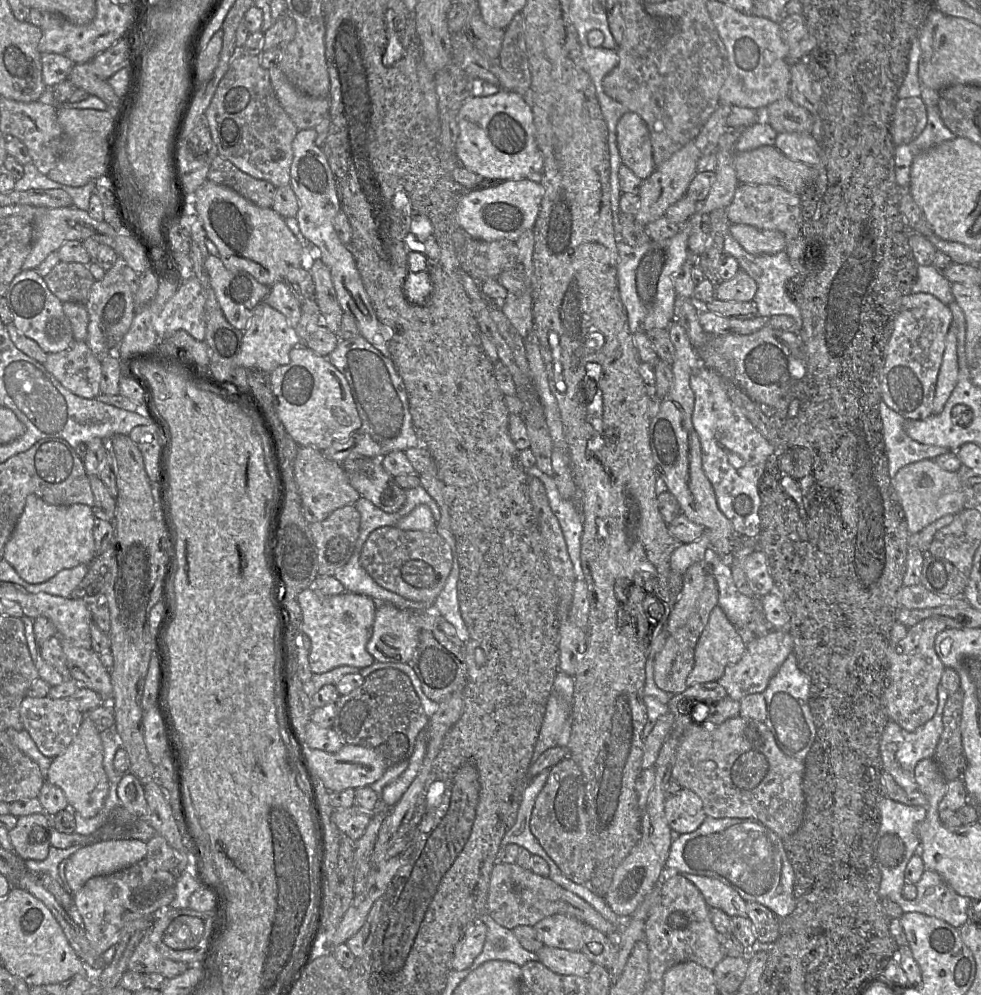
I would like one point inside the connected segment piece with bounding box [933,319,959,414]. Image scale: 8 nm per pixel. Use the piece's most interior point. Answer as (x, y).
(947, 379)

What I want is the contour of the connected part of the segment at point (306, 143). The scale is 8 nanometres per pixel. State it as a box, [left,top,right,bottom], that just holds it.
[290,129,390,357]

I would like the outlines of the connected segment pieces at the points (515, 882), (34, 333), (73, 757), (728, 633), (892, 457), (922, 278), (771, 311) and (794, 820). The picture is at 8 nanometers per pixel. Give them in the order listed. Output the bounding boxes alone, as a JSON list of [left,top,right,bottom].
[[487,862,614,935],[5,269,75,354],[46,715,109,818],[687,606,746,685],[880,400,950,477],[911,265,955,305],[723,233,801,331],[671,706,806,839]]

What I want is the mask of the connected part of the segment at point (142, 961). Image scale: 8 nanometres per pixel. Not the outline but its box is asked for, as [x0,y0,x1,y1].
[128,934,188,979]

